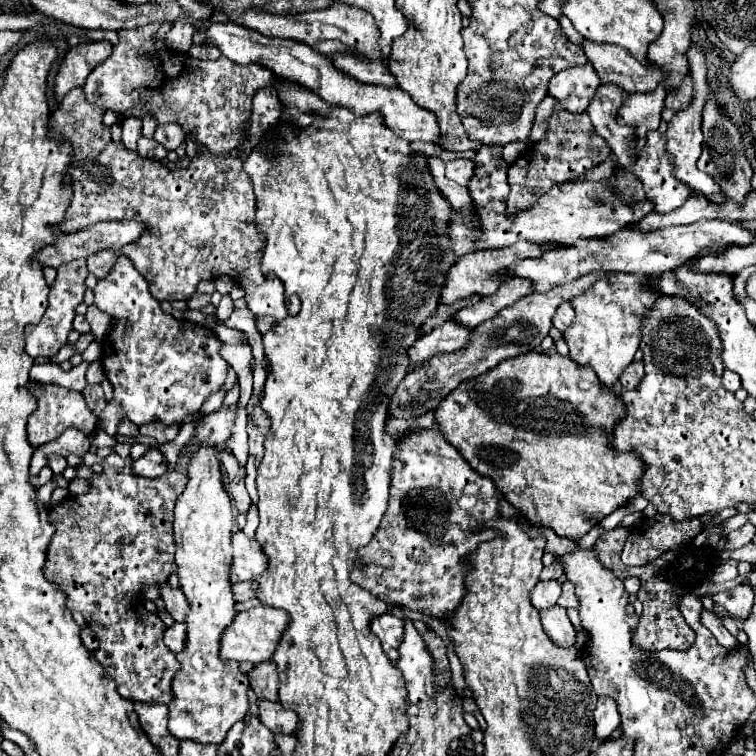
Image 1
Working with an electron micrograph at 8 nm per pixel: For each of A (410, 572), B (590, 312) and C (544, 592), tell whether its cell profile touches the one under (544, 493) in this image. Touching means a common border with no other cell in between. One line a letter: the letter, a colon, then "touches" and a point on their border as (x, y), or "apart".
A: touches (468, 462)
B: touches (591, 369)
C: apart

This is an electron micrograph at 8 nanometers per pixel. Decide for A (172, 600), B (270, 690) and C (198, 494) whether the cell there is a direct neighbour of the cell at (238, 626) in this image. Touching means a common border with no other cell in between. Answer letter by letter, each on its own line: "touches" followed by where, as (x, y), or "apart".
A: apart
B: touches (262, 660)
C: touches (219, 644)

